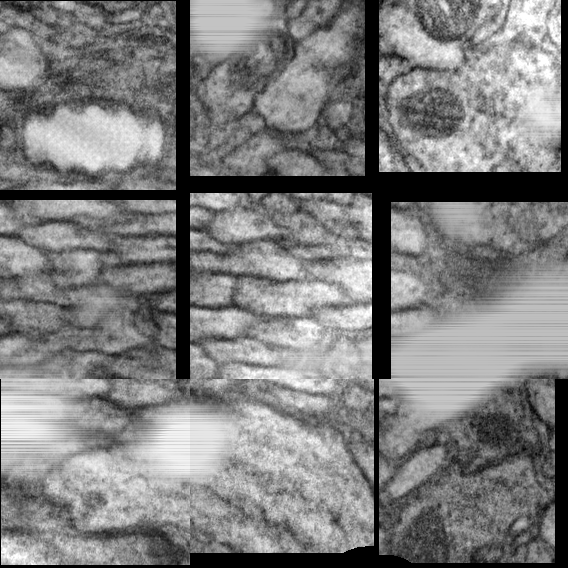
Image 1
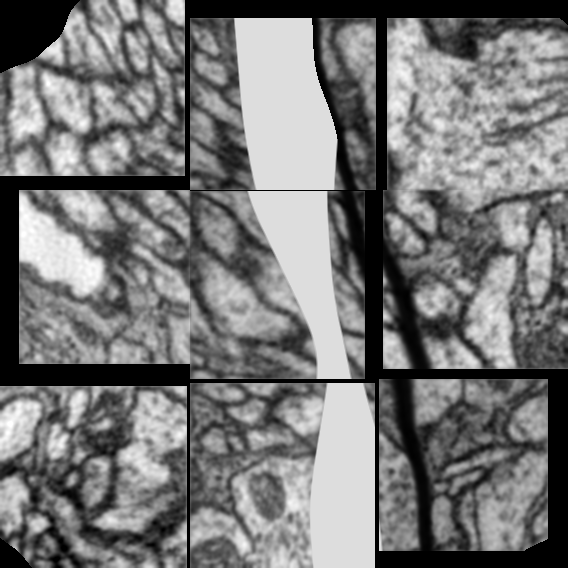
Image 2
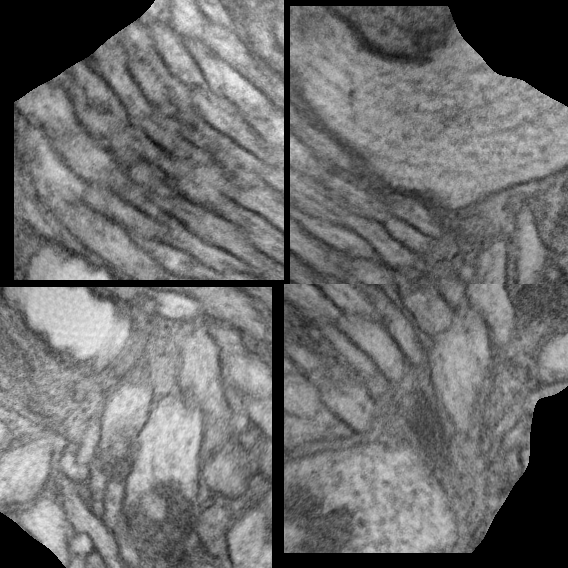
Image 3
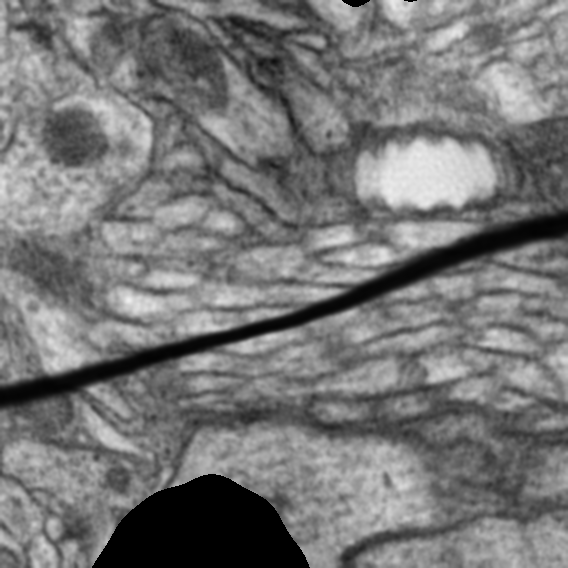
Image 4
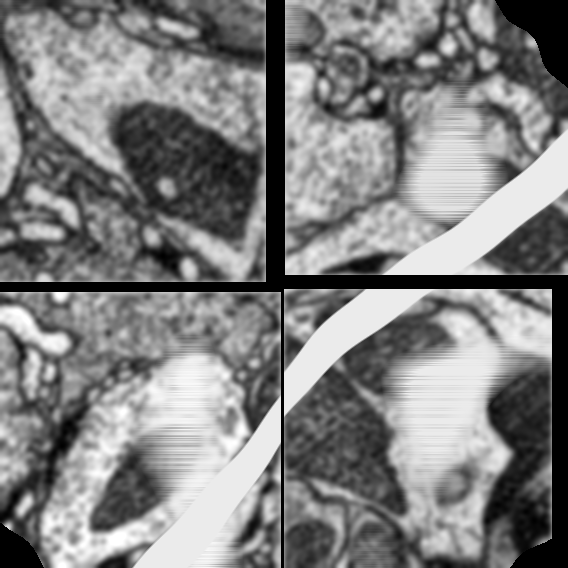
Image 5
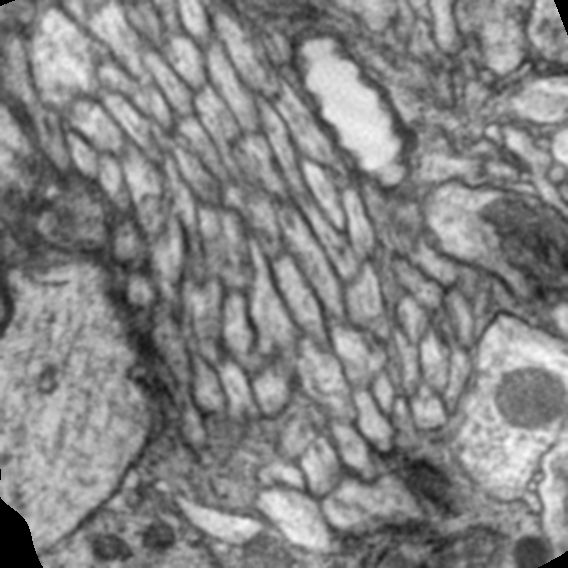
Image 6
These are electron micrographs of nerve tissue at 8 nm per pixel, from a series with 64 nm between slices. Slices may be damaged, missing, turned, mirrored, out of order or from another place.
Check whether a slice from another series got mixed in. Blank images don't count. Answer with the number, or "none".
5

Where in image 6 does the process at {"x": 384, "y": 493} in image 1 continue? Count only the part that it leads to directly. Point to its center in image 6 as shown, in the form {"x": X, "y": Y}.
{"x": 235, "y": 530}

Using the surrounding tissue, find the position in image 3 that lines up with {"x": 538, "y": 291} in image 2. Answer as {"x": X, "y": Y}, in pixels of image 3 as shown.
{"x": 527, "y": 265}

